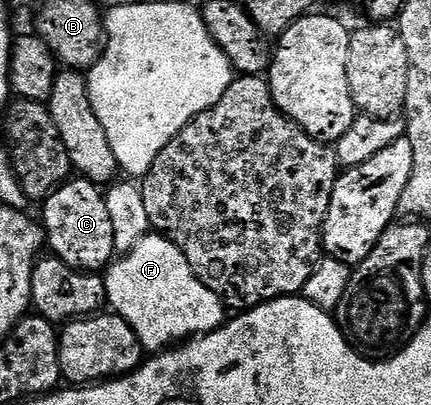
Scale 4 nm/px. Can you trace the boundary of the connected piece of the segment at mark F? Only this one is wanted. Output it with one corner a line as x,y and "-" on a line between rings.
149,234
144,240
137,242
137,246
133,246
131,252
116,259
106,269
105,279
110,311
125,318
125,322
133,326
133,334
137,334
148,353
158,354
170,349
176,342
189,340
193,336
203,336
206,332
217,330
225,322
225,305
222,298
213,294
209,286
202,284
189,266
185,254
172,240
162,234

